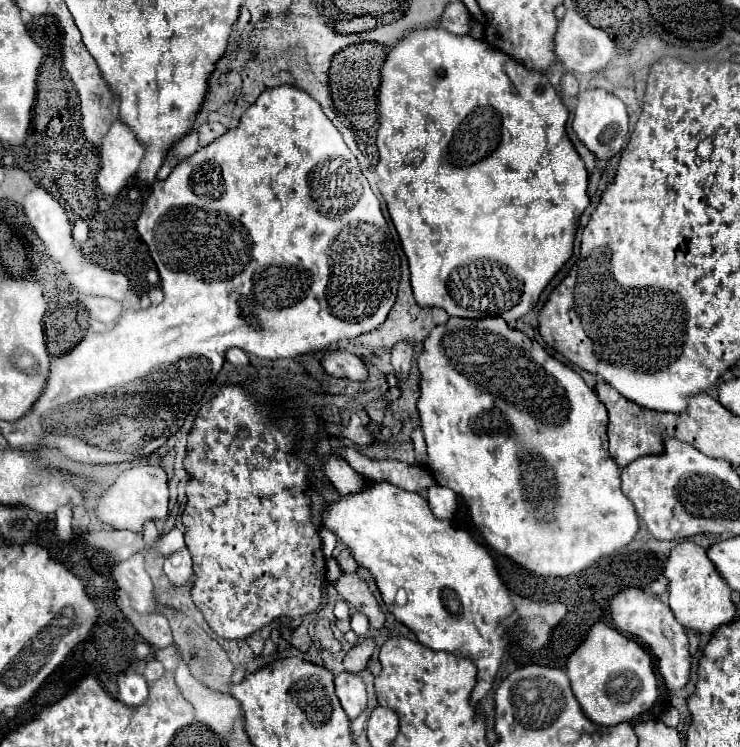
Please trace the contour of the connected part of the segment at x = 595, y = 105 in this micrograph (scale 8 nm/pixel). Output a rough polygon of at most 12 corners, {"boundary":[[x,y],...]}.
{"boundary":[[607,90],[577,98],[573,130],[599,160],[629,134],[625,104]]}

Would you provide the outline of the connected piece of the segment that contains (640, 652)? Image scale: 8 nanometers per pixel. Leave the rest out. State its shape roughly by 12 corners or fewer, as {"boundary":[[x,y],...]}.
{"boundary":[[603,622],[569,656],[585,716],[631,722],[659,696],[649,654]]}

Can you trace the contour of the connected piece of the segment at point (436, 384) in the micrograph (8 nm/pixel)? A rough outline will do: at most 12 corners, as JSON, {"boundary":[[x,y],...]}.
{"boundary":[[501,318],[419,356],[427,468],[539,576],[639,518],[585,380]]}

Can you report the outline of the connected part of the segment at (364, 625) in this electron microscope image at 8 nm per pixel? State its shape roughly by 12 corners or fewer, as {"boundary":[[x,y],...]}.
{"boundary":[[361,612],[351,618],[351,628],[359,638],[365,638],[369,620]]}

